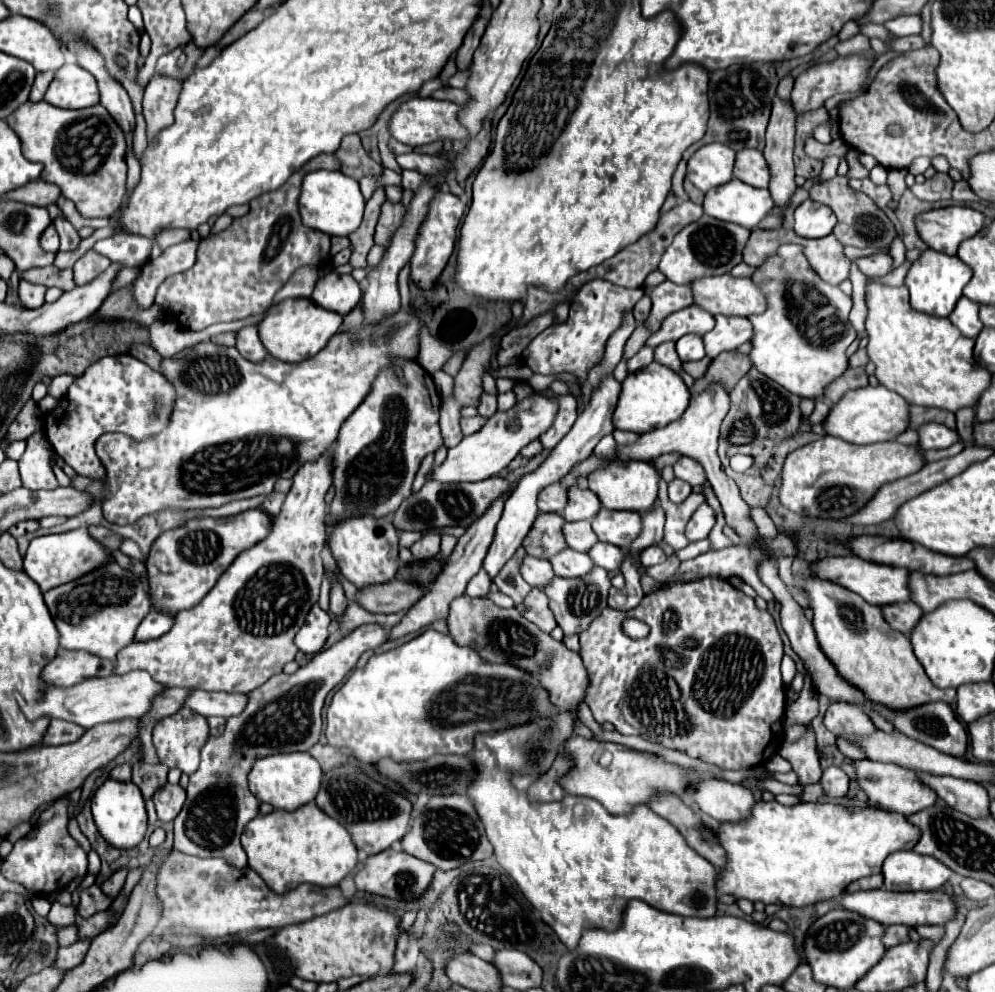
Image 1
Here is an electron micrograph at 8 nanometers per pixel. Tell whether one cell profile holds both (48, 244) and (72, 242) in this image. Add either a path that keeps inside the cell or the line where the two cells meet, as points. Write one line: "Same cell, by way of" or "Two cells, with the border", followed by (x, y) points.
Two cells, with the border (52, 223), (55, 225), (58, 235), (60, 236), (60, 246), (58, 247), (58, 250)

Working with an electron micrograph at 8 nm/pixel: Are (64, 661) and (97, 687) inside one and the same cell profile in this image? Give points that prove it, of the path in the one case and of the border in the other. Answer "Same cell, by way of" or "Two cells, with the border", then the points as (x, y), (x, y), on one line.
Two cells, with the border (45, 684), (51, 686), (71, 687), (75, 686), (76, 683), (83, 682), (84, 679), (102, 677), (106, 678), (107, 676), (112, 676), (115, 673)

